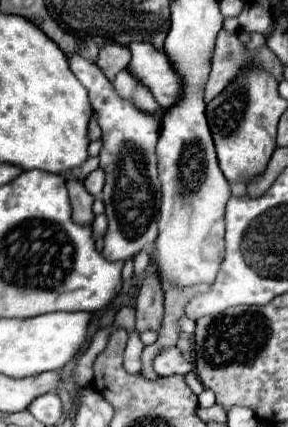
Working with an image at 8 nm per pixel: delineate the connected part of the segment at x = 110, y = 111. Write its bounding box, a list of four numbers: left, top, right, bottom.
[68,55,160,261]

